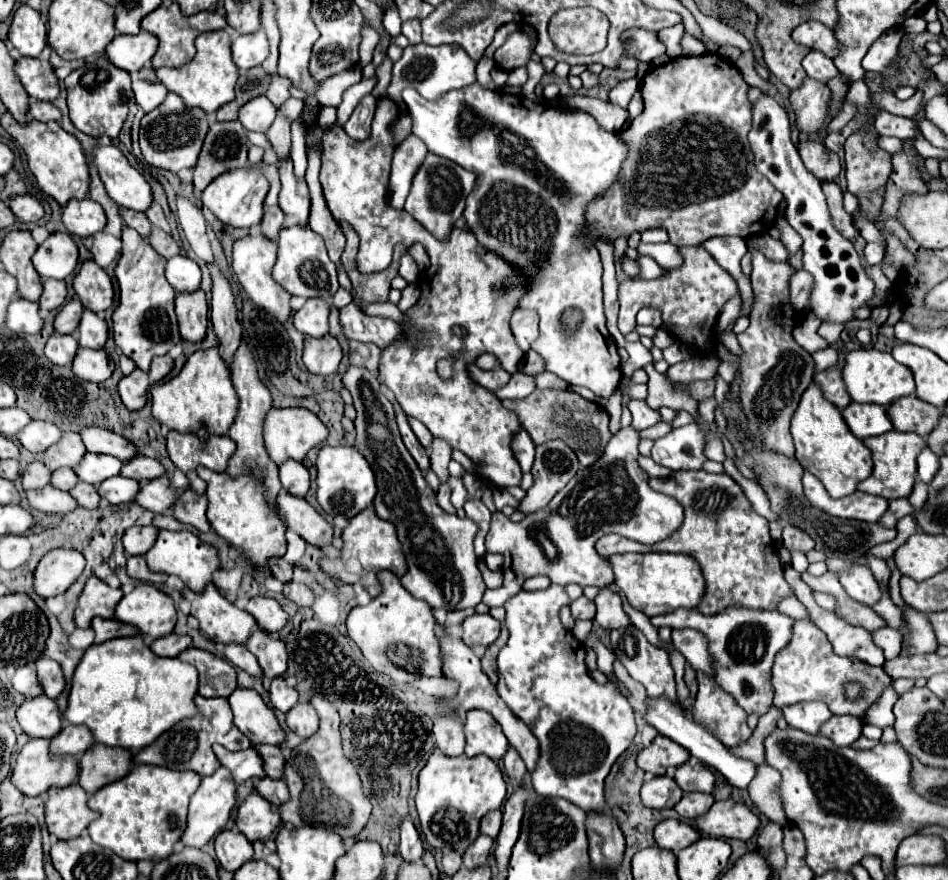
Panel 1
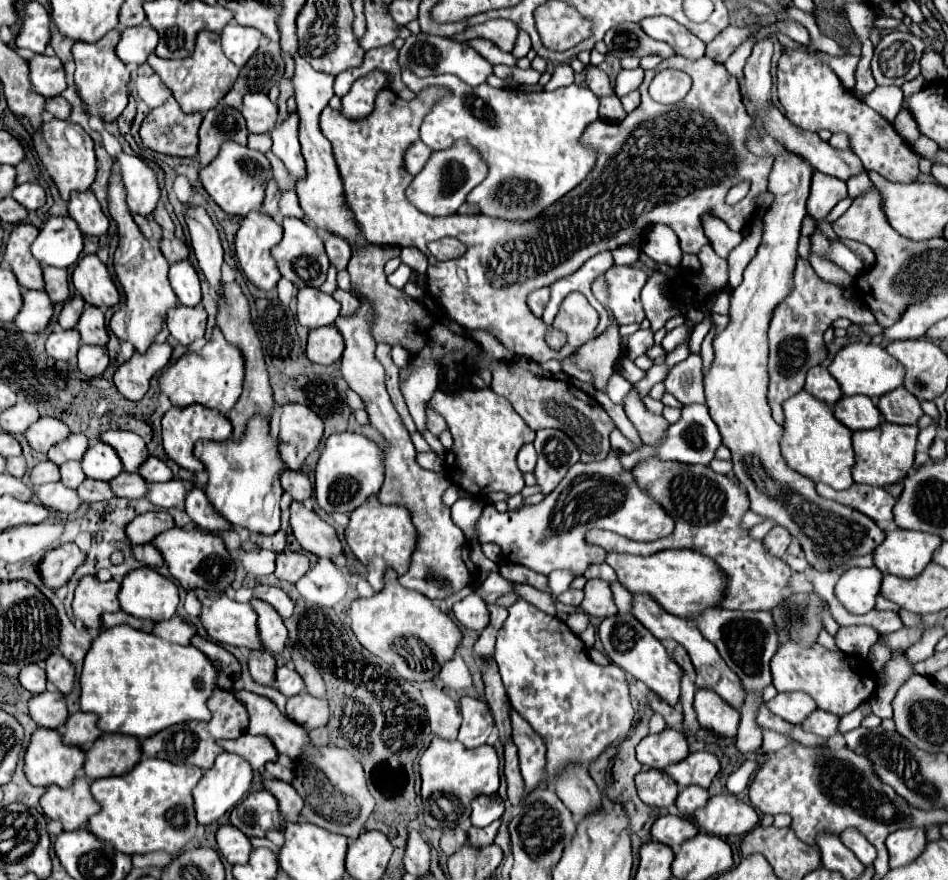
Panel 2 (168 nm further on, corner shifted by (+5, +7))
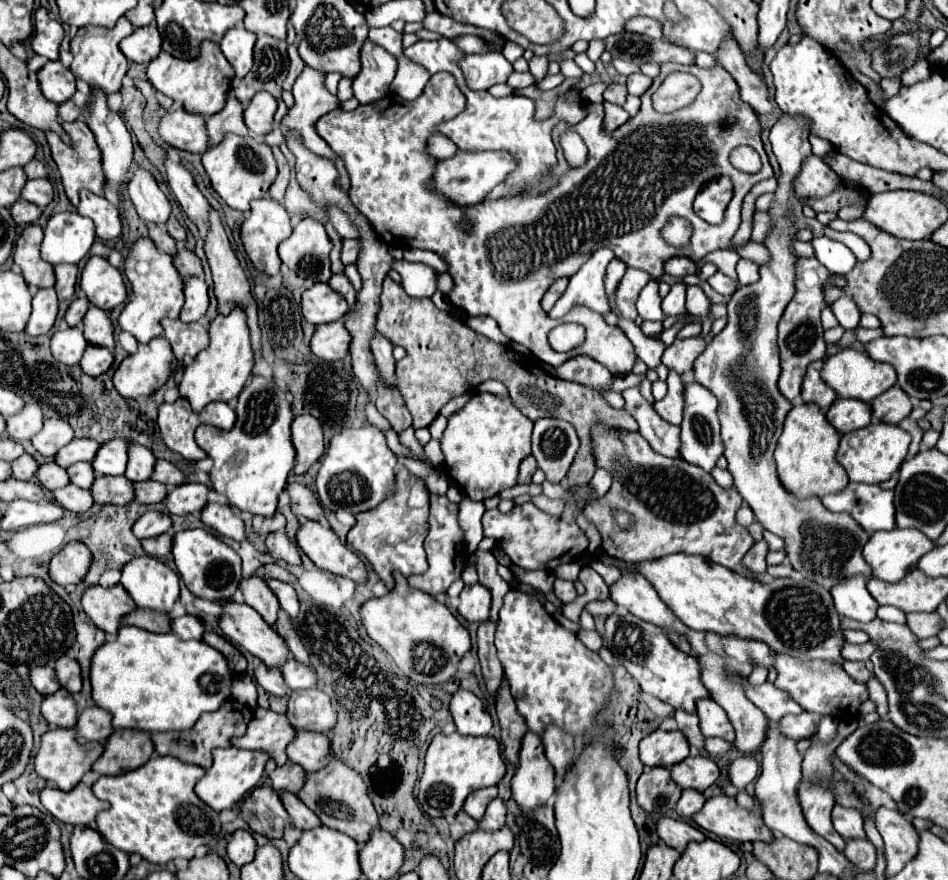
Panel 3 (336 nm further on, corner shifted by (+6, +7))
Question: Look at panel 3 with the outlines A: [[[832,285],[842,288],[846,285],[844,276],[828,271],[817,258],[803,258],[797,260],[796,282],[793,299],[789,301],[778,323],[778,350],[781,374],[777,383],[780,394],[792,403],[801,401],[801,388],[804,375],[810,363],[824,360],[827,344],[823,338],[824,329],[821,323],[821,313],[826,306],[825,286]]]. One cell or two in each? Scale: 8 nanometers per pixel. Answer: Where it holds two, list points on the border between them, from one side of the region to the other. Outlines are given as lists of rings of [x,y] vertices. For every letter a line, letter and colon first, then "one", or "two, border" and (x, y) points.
A: one

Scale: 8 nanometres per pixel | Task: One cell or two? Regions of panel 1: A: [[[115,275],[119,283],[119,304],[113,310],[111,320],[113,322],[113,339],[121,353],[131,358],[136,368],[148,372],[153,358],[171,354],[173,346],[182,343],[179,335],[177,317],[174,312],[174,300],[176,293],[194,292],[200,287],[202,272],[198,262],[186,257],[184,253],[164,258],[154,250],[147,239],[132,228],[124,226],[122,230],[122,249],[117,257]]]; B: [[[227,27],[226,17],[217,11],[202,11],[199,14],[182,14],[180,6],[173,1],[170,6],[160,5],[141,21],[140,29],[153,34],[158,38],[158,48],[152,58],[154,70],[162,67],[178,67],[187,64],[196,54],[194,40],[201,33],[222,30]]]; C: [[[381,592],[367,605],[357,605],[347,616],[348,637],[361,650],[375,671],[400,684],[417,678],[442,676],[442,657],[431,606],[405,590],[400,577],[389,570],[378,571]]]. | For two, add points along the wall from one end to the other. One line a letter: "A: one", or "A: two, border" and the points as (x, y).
A: two, border (167, 259), (163, 273), (168, 283), (176, 292)
B: one
C: one

